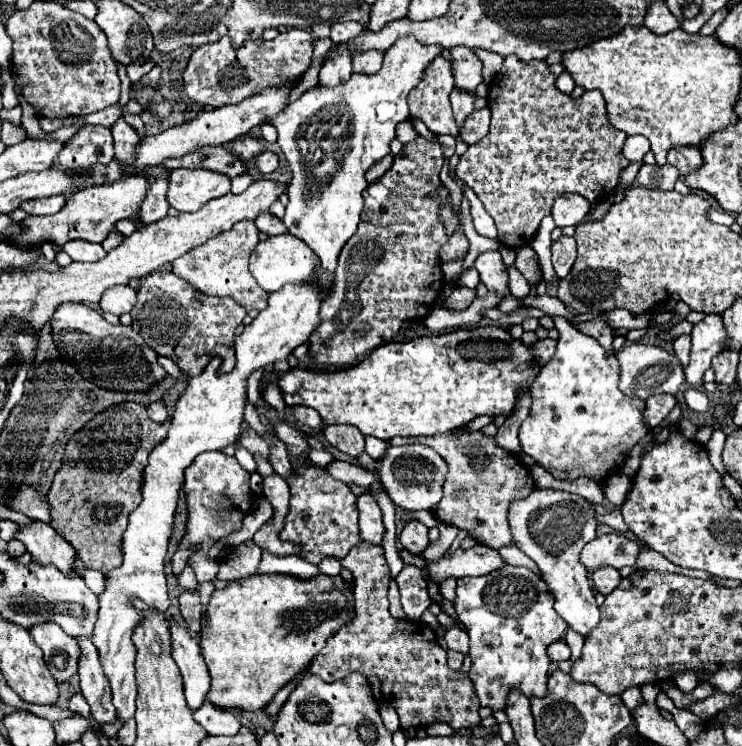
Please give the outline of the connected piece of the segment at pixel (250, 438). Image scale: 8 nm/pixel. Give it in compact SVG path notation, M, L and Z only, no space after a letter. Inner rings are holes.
M247 429L247 431L243 431L241 433L241 437L239 437L239 441L243 443L243 447L247 449L247 451L251 451L253 455L255 453L259 453L261 457L269 457L269 443L261 437L261 435L257 435L253 429Z

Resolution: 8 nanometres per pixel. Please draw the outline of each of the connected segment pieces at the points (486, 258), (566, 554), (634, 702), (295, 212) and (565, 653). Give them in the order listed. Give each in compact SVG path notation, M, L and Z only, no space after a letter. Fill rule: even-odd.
M485 251L485 253L481 253L477 257L477 261L475 261L475 269L479 271L481 281L487 285L489 291L499 291L505 297L509 295L507 267L505 267L499 251Z
M533 489L527 497L511 501L509 505L509 527L515 545L535 561L543 581L555 597L555 611L567 621L571 629L587 637L599 623L599 607L587 579L587 569L581 563L581 549L597 537L595 507L581 495L553 489Z
M629 687L629 689L625 689L625 691L621 693L621 699L623 699L623 703L625 703L631 711L643 703L641 689L639 689L639 687Z
M411 35L401 37L385 51L383 67L377 73L353 73L347 83L337 87L311 87L281 113L267 119L279 133L279 147L293 173L283 223L317 255L321 271L335 273L343 245L357 231L363 211L361 193L369 185L365 173L389 153L397 123L409 117L407 95L441 51L443 47L421 45Z
M561 639L561 641L555 641L555 643L551 643L551 645L549 645L547 655L549 655L549 659L551 659L551 661L565 661L565 659L569 659L569 657L571 657L571 651L569 651L567 643Z

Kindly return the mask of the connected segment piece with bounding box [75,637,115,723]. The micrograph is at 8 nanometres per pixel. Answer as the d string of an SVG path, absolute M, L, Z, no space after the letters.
M75 637L81 647L79 659L79 677L81 677L81 693L91 705L93 719L97 723L113 723L115 707L111 705L111 687L103 677L103 667L99 665L99 655L89 637Z

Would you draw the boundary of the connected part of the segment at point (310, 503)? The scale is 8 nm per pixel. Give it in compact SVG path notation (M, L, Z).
M291 459L291 465L295 475L287 477L291 489L289 513L279 539L301 545L297 555L313 565L319 565L325 557L343 559L363 541L357 527L357 497L343 481L331 479L325 467L313 465L309 459Z

